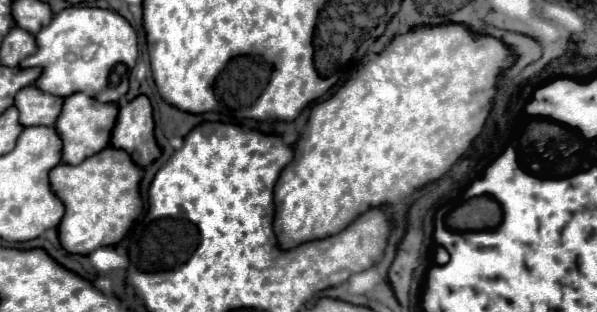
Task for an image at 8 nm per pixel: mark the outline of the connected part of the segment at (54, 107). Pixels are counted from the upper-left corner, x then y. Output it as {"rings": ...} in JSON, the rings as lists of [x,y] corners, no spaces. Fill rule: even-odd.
{"rings":[[[36,85],[24,87],[16,95],[16,107],[20,111],[20,123],[24,127],[54,125],[56,117],[60,117],[62,105],[64,105],[64,97],[46,93]]]}

